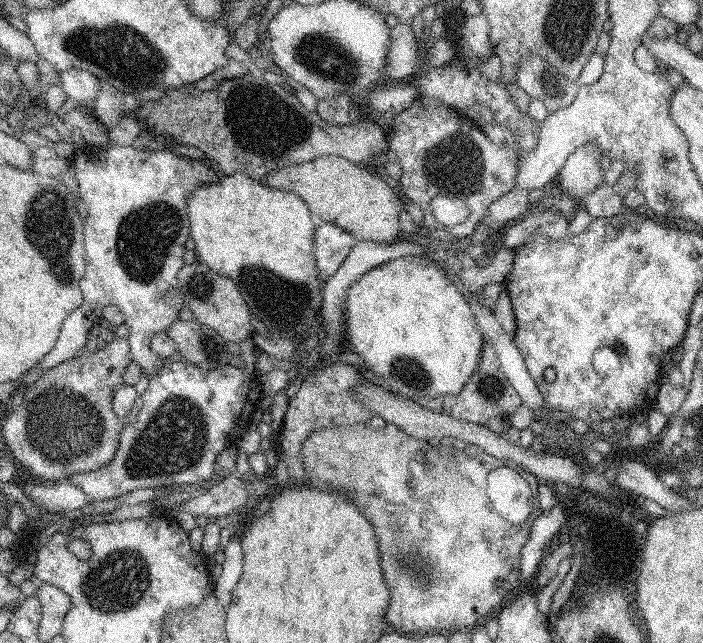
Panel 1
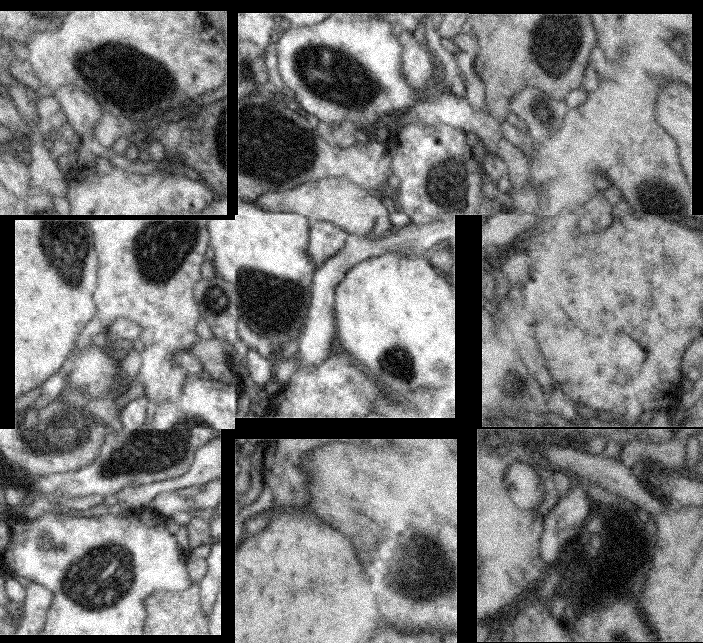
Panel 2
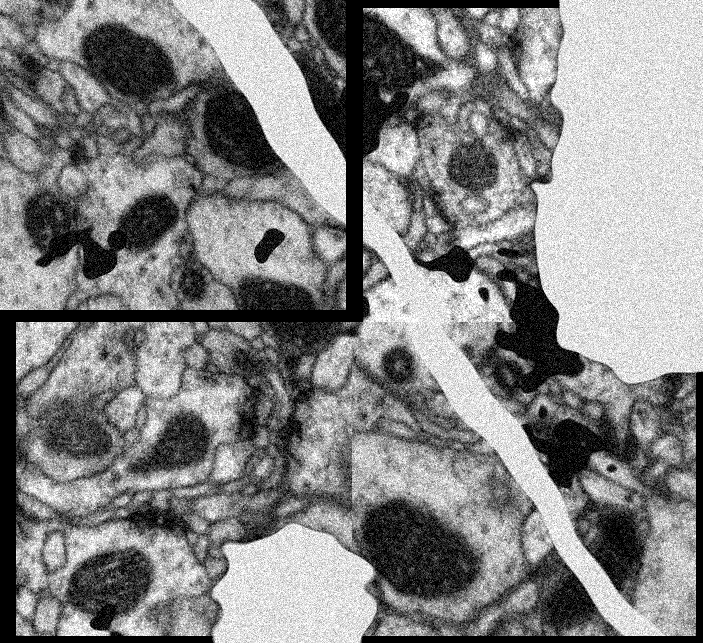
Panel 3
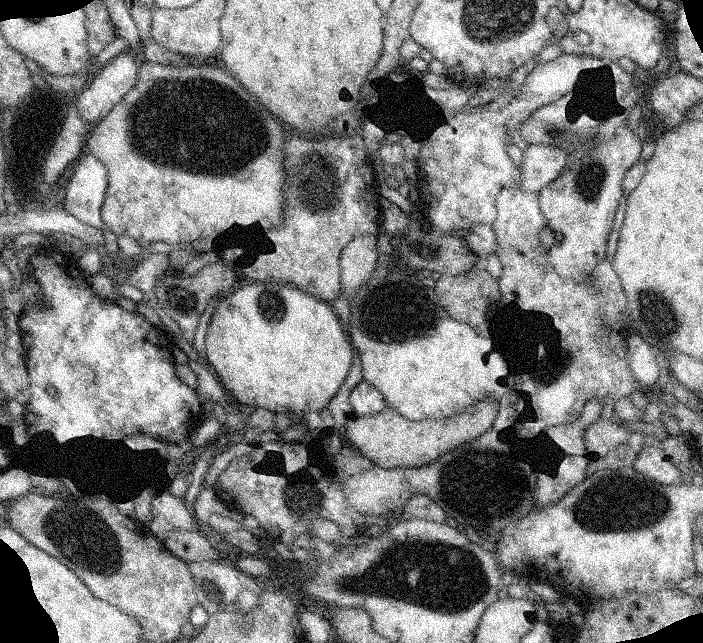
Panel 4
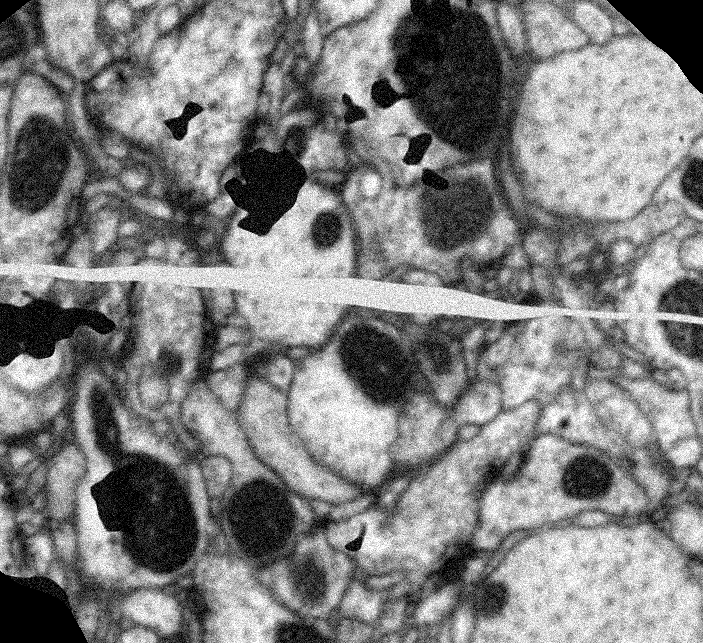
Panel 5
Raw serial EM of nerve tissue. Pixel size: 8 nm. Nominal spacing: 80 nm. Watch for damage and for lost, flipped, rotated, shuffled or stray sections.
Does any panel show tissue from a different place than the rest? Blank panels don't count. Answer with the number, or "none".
none

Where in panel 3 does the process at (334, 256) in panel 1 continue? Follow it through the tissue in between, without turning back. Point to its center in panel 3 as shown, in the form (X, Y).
(333, 244)

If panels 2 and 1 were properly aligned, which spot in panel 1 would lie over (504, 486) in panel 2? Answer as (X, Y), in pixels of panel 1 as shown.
(492, 494)

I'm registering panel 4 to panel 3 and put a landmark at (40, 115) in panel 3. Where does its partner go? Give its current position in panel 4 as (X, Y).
(698, 418)

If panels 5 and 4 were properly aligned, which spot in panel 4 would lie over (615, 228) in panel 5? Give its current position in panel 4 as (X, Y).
(387, 45)

